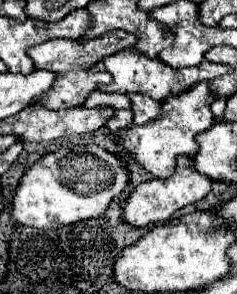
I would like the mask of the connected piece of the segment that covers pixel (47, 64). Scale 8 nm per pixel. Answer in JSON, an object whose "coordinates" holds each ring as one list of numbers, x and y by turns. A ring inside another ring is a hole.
{"coordinates":[[111,31,105,33,99,39,91,39,87,43,81,41,69,41,69,39,53,39,47,41,43,45,35,45,31,49,27,49,27,55,35,61,35,69,45,69,45,71,53,71,55,73,55,83,51,85,51,89,47,93,43,93,43,97,39,97,39,105,43,105,45,109,51,111,59,111,59,109,71,109,77,105,83,105,83,101,87,99,87,95,91,91,95,91,101,83,109,83,111,75,109,73,91,73,89,69,109,57,115,55,121,49,129,49,135,45,135,37,127,31]]}

